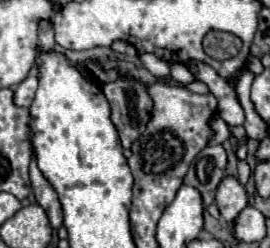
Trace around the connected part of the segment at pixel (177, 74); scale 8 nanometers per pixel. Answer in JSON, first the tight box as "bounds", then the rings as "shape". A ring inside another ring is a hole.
{"bounds":[170,63,196,86],"shape":[[[182,63],[170,65],[170,72],[172,79],[184,86],[196,80],[194,75],[190,72],[190,70],[188,70],[187,66]]]}

